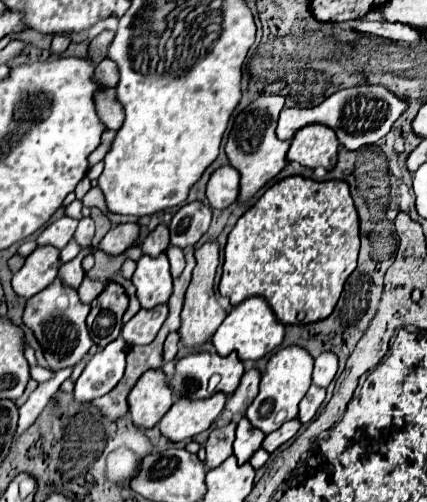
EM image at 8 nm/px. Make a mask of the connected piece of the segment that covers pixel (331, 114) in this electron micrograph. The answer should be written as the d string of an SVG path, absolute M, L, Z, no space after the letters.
M380 85L350 87L350 89L342 89L334 95L330 95L324 103L310 107L310 109L300 109L300 107L282 109L280 119L278 119L278 127L276 127L276 135L278 135L278 139L292 139L292 135L300 127L304 127L308 123L322 123L322 125L328 125L336 131L338 141L346 149L354 151L354 149L360 149L364 145L372 145L380 137L384 137L392 129L394 121L400 117L400 113L404 109L406 109L406 103Z

